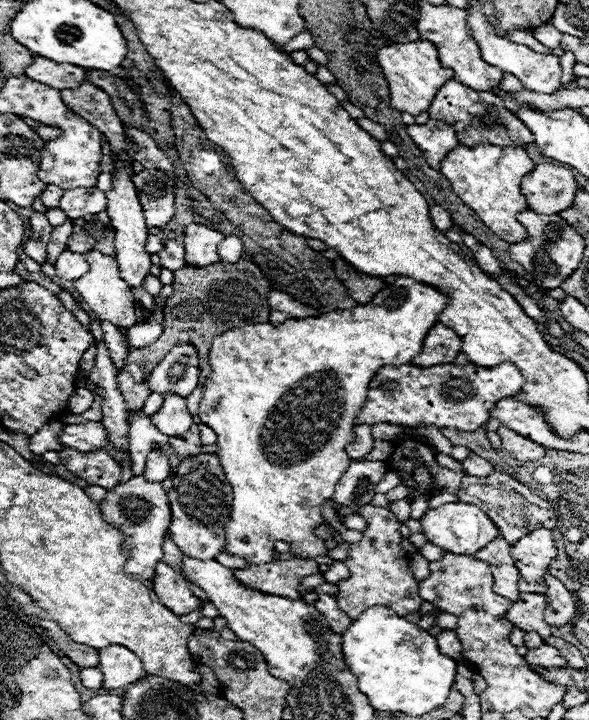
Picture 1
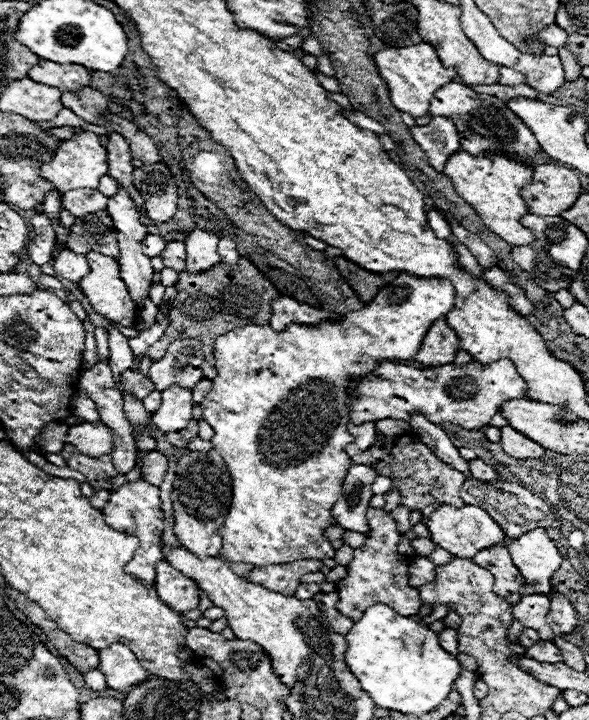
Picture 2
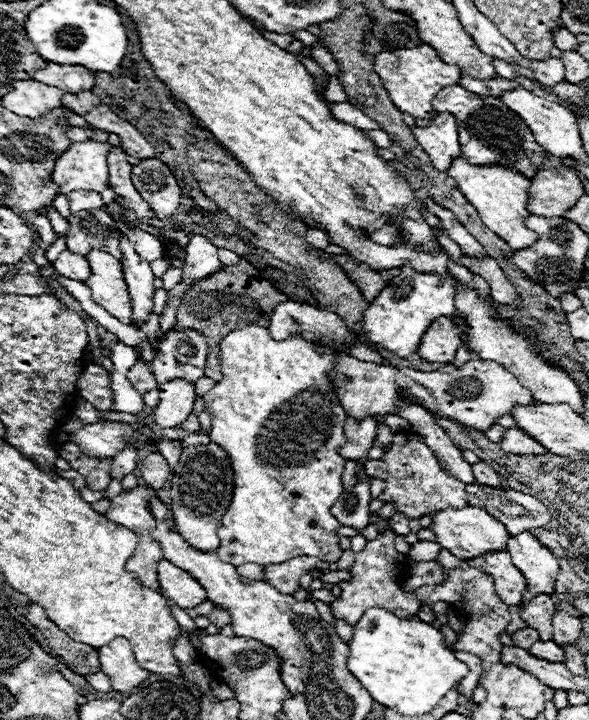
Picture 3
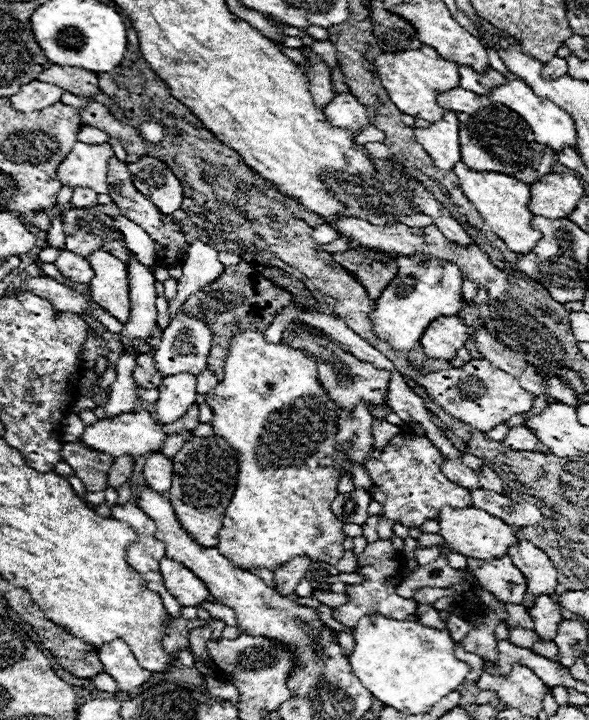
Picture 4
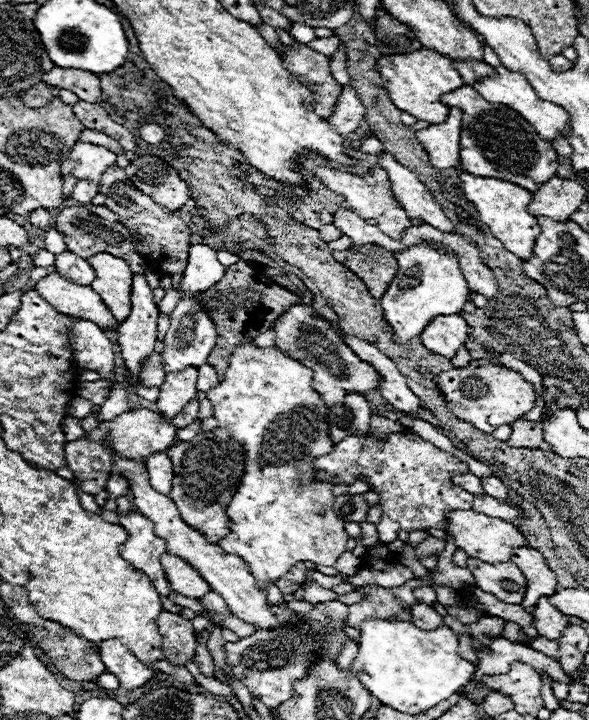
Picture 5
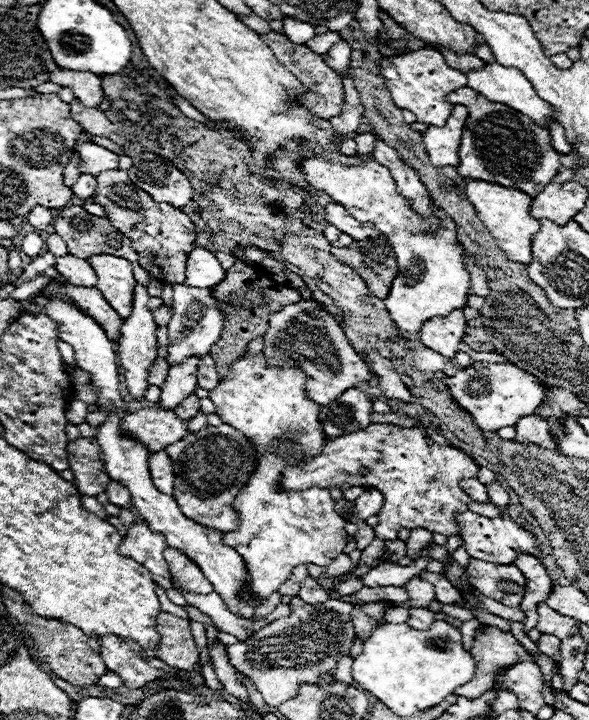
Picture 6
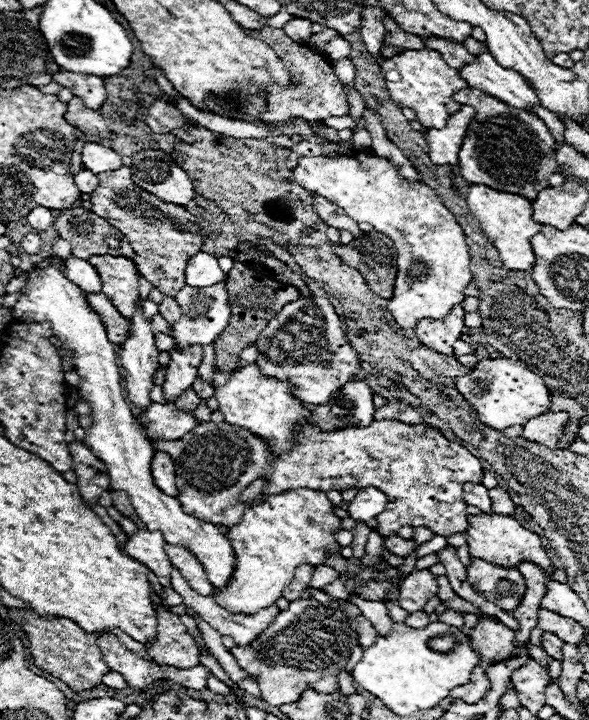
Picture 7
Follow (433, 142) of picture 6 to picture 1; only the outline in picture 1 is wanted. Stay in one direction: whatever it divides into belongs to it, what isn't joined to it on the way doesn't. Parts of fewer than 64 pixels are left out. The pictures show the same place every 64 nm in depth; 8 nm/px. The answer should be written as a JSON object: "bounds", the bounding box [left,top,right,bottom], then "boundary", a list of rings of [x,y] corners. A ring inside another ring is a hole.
{"bounds":[406,118,458,170],"boundary":[[[430,118],[426,124],[408,126],[406,132],[414,140],[414,144],[424,152],[426,162],[434,170],[440,170],[440,162],[444,160],[444,156],[458,144],[454,128],[442,120]]]}

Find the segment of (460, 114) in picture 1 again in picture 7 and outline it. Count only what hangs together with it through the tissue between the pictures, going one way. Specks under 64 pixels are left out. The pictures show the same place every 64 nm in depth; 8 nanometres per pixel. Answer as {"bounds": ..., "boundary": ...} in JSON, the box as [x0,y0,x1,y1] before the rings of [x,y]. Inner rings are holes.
{"bounds":[454,88,558,200],"boundary":[[[476,88],[456,92],[454,100],[470,104],[476,110],[460,148],[458,168],[464,180],[534,200],[538,192],[548,186],[548,178],[556,172],[558,164],[554,156],[554,138],[546,124],[538,116],[512,108]]]}

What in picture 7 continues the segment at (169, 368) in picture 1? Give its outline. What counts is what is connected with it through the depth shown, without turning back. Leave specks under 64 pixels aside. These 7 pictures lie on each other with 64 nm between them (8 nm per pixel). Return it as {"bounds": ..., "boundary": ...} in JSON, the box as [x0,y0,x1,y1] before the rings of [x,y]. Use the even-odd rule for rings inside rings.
{"bounds":[172,282,230,348],"boundary":[[[224,282],[208,286],[208,288],[192,288],[186,286],[182,288],[176,298],[174,298],[182,310],[180,320],[172,326],[172,338],[176,348],[188,348],[188,346],[208,346],[214,344],[214,340],[222,334],[222,330],[228,324],[230,318],[230,306],[228,306],[228,298],[226,298],[226,290],[224,290]]]}

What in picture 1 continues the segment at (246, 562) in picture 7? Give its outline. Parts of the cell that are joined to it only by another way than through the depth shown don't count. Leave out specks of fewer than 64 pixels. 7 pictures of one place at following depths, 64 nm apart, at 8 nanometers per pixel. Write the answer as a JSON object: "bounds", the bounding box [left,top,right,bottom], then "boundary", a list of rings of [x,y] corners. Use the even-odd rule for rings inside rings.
{"bounds":[200,278,448,564],"boundary":[[[396,278],[390,286],[386,286],[384,290],[380,290],[372,302],[364,304],[364,306],[356,306],[356,308],[348,308],[348,310],[332,310],[326,312],[322,316],[308,316],[308,318],[290,318],[284,324],[272,326],[270,322],[266,324],[248,324],[244,328],[238,330],[228,330],[222,336],[218,336],[212,346],[210,346],[210,376],[204,380],[204,398],[200,402],[200,420],[210,426],[218,440],[218,448],[220,448],[220,460],[222,466],[226,468],[226,478],[232,484],[232,514],[230,514],[230,522],[226,524],[226,548],[228,552],[242,556],[244,560],[248,560],[250,564],[266,564],[272,558],[276,558],[276,550],[274,544],[278,540],[286,540],[292,544],[292,552],[296,552],[300,558],[314,558],[314,556],[326,556],[328,548],[324,544],[322,538],[314,536],[314,528],[318,528],[322,524],[322,512],[320,512],[320,504],[326,498],[334,496],[334,488],[340,482],[340,478],[344,476],[344,472],[350,466],[350,458],[344,450],[346,444],[350,444],[356,436],[354,436],[354,420],[358,416],[358,412],[362,410],[362,404],[366,402],[366,388],[370,378],[378,372],[378,368],[386,366],[386,364],[408,364],[414,356],[418,356],[418,352],[422,350],[424,338],[428,334],[428,330],[436,324],[436,316],[442,312],[442,308],[448,304],[448,298],[444,294],[440,294],[438,290],[434,290],[432,286],[424,286],[418,284],[410,278]]]}

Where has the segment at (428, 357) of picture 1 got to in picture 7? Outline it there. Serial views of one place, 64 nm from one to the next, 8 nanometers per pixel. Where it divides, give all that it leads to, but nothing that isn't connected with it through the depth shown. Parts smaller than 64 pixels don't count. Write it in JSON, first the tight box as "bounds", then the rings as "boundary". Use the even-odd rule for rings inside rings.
{"bounds":[416,306,464,356],"boundary":[[[454,306],[450,316],[442,320],[420,320],[416,324],[416,336],[418,340],[446,356],[454,354],[454,342],[464,334],[464,308]]]}

